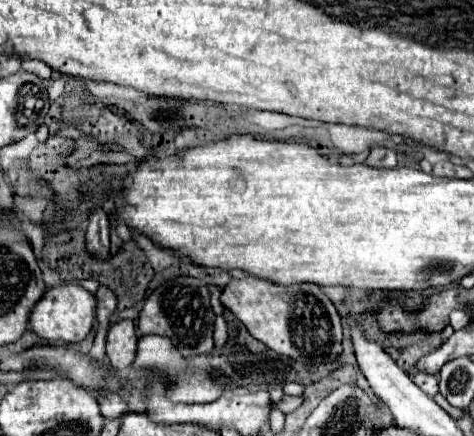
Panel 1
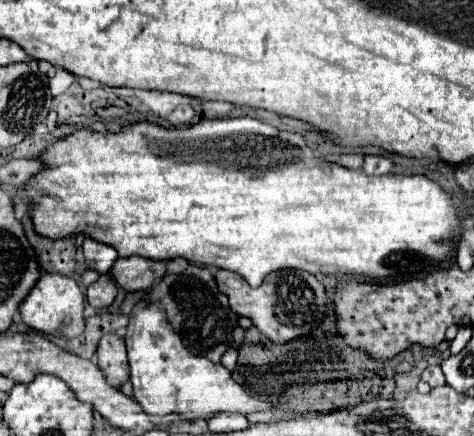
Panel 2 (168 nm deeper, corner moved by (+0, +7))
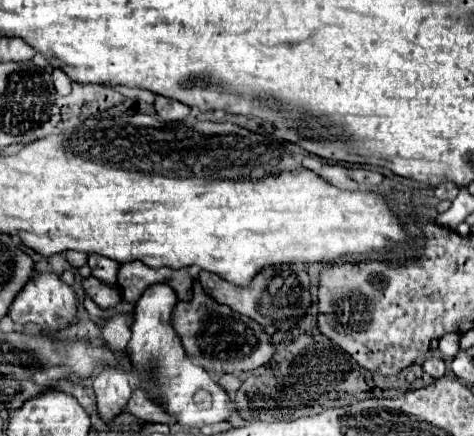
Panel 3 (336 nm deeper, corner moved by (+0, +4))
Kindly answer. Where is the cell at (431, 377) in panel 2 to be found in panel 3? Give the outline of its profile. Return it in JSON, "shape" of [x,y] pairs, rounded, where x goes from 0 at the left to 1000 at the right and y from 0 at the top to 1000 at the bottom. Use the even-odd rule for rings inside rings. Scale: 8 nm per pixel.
{"shape":[[[918,810],[901,819],[890,837],[895,853],[903,856],[914,869],[926,869],[935,865],[935,856],[941,851],[939,833],[926,810]]]}

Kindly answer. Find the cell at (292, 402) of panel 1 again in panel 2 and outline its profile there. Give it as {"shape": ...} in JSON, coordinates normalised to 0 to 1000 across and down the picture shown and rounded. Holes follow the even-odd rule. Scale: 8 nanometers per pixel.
{"shape":[[[293,693],[281,716],[264,761],[264,789],[276,839],[281,908],[310,950],[348,954],[361,945],[386,959],[441,959],[458,945],[504,945],[530,950],[546,940],[572,940],[568,917],[546,917],[525,908],[508,881],[487,867],[487,853],[466,835],[454,835],[428,817],[399,812],[386,798],[378,766],[352,743],[340,706],[319,706],[319,697]]]}

